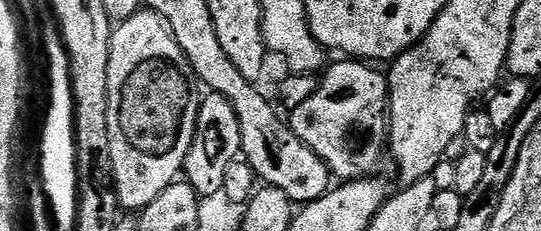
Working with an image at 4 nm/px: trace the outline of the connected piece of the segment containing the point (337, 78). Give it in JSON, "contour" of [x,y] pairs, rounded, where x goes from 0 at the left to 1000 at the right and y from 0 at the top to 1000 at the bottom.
{"contour":[[[625,255],[617,286],[593,320],[588,390],[555,463],[547,463],[534,494],[532,537],[543,571],[610,732],[619,771],[641,784],[667,784],[671,766],[693,762],[706,714],[706,675],[717,662],[721,602],[721,372],[712,312],[697,316],[697,294],[671,273],[662,255]]]}

